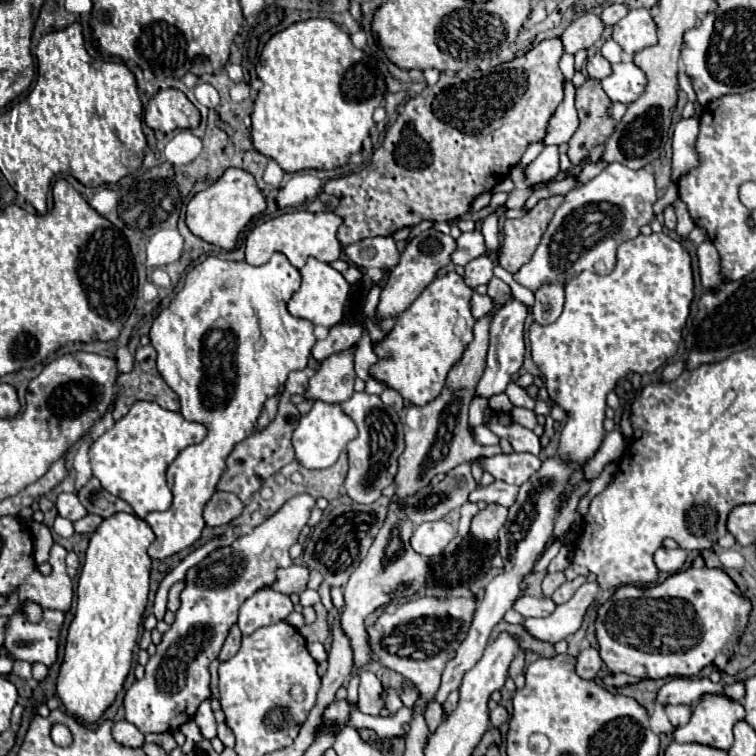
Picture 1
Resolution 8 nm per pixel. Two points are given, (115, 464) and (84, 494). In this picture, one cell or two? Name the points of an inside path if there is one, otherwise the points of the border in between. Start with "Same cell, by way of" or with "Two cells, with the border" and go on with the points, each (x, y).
Two cells, with the border (93, 477), (100, 481), (106, 492), (127, 502), (132, 507), (132, 510), (134, 510), (135, 515)

